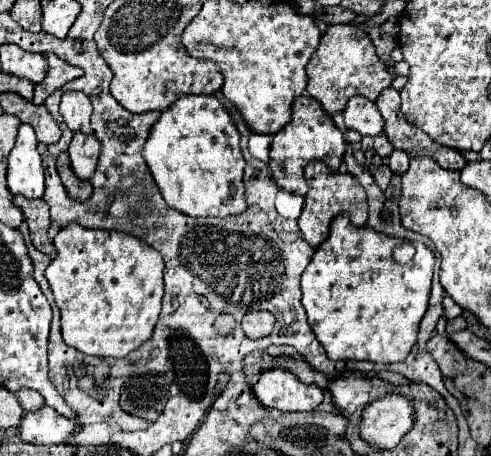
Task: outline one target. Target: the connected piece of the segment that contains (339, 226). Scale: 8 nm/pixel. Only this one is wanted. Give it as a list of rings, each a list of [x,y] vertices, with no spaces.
[[[343,213],[331,221],[331,233],[327,241],[315,249],[311,263],[301,275],[301,291],[303,291],[301,303],[307,311],[309,325],[333,361],[351,359],[351,361],[373,361],[373,363],[399,363],[413,349],[419,321],[423,319],[429,303],[435,255],[423,243],[413,243],[417,249],[415,257],[409,263],[399,265],[391,255],[395,245],[397,245],[395,237],[377,233],[371,227],[357,229],[351,225],[349,215]]]

